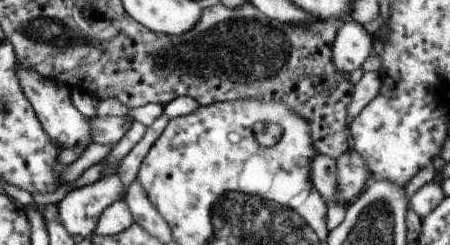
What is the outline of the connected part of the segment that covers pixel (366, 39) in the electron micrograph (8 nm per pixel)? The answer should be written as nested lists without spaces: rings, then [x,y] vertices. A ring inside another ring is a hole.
[[[346,20],[340,24],[337,40],[334,42],[332,58],[340,72],[350,74],[364,66],[364,62],[374,52],[374,37],[371,29],[356,22]]]

